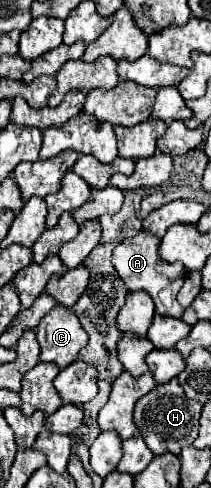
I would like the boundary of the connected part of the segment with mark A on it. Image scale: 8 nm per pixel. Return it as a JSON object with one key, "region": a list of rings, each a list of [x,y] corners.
{"region":[[[143,229],[135,237],[121,241],[121,245],[117,245],[113,249],[111,263],[117,269],[117,275],[123,279],[123,283],[127,285],[129,291],[147,291],[153,297],[155,311],[159,315],[181,317],[185,309],[177,303],[177,293],[183,285],[185,267],[181,267],[181,263],[165,263],[159,255],[159,243],[161,243],[159,237],[153,237],[153,233]]]}

